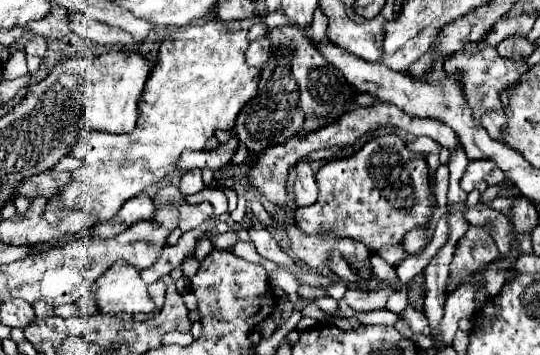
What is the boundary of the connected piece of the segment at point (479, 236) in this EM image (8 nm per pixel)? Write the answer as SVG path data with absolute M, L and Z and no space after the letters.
M470 225L466 235L456 245L456 253L450 263L450 279L446 293L450 293L454 285L460 285L460 281L472 275L472 271L488 265L492 259L496 259L496 255L500 255L496 245L484 245L484 241L496 243L486 229Z

